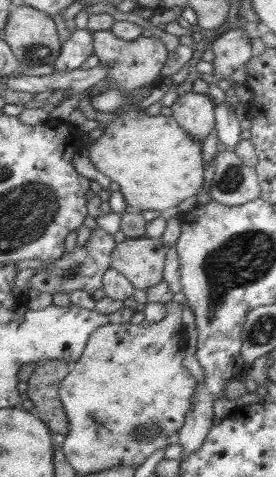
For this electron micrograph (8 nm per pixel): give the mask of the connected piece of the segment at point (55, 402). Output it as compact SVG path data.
M61 360L40 362L28 380L26 393L34 403L36 415L54 435L68 432L69 421L59 399L59 388L70 370L71 364Z

